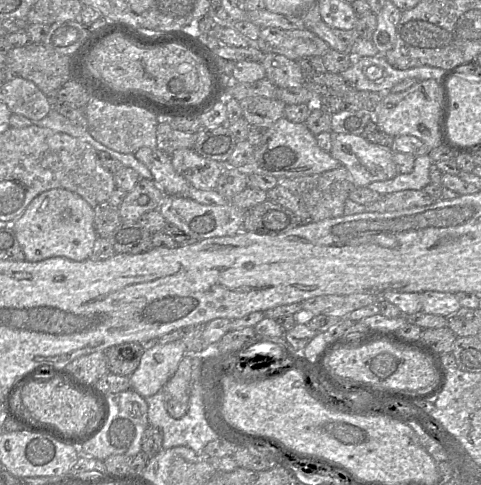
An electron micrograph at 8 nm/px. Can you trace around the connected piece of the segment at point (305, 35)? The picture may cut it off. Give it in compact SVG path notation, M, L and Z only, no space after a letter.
M263 27L254 44L264 54L279 54L294 61L310 56L322 56L329 49L324 40L305 28Z

